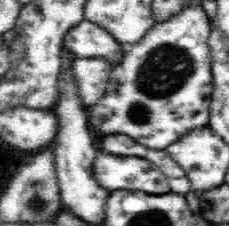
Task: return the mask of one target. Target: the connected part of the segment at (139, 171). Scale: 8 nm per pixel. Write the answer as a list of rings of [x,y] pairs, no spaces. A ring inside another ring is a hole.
[[[101,151],[92,164],[93,178],[107,190],[145,190],[154,195],[171,192],[165,174],[155,164],[149,164],[152,162],[143,158],[125,158]]]

